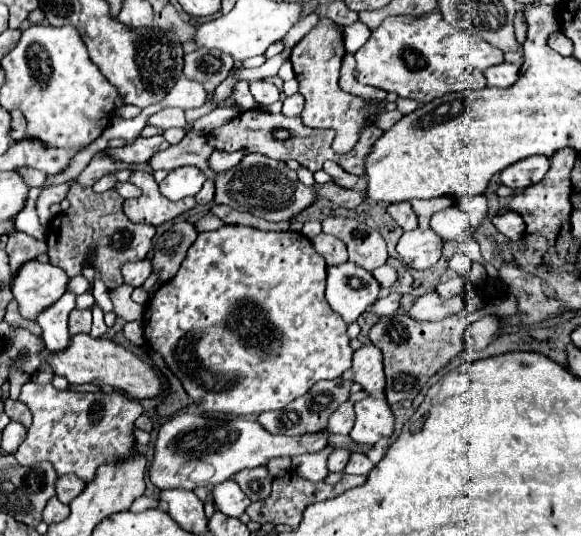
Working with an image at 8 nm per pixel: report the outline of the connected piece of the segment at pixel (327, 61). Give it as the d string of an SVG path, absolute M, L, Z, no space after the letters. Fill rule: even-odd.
M321 17L319 23L293 47L291 51L291 63L295 71L295 79L299 83L299 93L305 99L305 107L301 113L301 119L311 129L333 129L335 141L333 151L335 153L347 153L355 147L359 141L359 135L365 127L375 125L375 119L385 109L379 107L375 113L369 113L369 103L361 97L349 95L339 89L339 69L345 55L343 47L343 31L337 27L335 21Z

